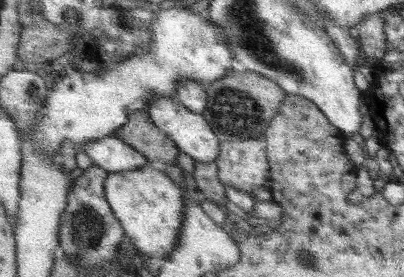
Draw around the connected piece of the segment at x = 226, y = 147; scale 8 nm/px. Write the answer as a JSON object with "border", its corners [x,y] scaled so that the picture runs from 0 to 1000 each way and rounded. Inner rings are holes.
{"border":[[[656,491],[594,509],[550,509],[537,625],[554,671],[634,700],[673,643]]]}

